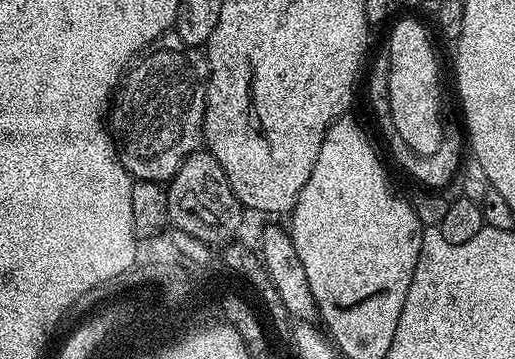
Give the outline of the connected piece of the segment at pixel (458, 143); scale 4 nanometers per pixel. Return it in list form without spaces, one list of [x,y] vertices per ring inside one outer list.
[[[380,53],[375,59],[375,64],[371,67],[371,76],[367,79],[367,99],[371,102],[371,111],[375,114],[375,119],[379,122],[379,131],[383,134],[385,142],[391,146],[391,155],[427,189],[445,189],[451,182],[456,182],[457,176],[460,174],[461,168],[465,162],[465,135],[462,130],[448,130],[445,135],[443,146],[437,149],[437,153],[432,155],[419,155],[413,149],[409,149],[409,145],[405,145],[401,141],[401,133],[397,133],[397,129],[393,125],[393,109],[389,105],[389,59],[386,54]]]

